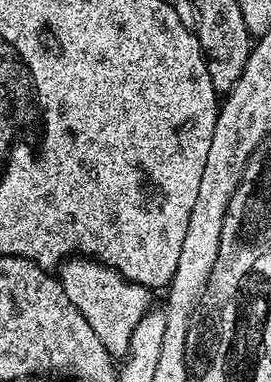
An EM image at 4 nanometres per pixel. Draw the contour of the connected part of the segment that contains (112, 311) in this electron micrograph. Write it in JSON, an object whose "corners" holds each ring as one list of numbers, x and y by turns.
{"corners":[[70,257,60,264,59,278,71,305,83,313,83,321,91,325,95,337,103,341,103,349,114,357,128,353,132,331,145,314,151,310,150,288,124,279,119,272,88,257]]}

